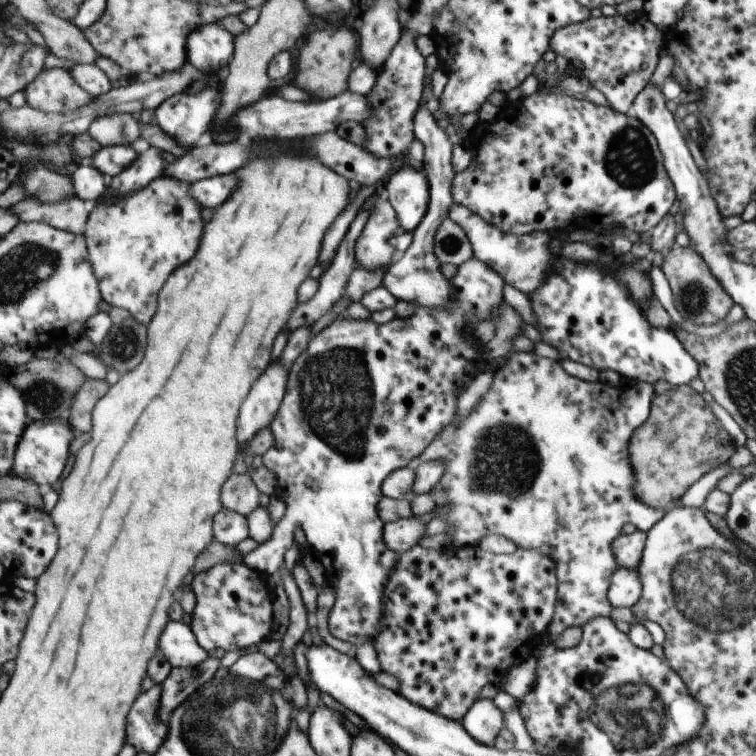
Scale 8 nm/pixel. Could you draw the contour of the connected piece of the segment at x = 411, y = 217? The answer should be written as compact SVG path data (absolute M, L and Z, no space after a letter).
M407 159L407 162L403 162L401 168L395 174L389 176L389 180L385 184L387 202L393 207L396 219L403 232L412 233L421 224L426 213L429 212L430 185L422 167Z

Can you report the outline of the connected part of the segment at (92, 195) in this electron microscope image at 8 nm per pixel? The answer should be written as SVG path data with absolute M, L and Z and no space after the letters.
M79 163L79 167L72 174L74 192L84 201L99 201L106 194L109 178L96 170L90 163Z

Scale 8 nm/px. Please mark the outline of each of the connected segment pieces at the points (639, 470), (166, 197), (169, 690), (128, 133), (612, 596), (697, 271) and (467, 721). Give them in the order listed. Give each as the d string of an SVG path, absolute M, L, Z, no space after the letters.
M659 379L651 384L654 387L653 400L650 401L650 414L639 427L639 434L631 439L631 464L635 466L635 496L648 507L667 512L679 506L681 495L701 476L733 454L735 446L721 423L715 419L703 398L689 385L672 385Z
M159 177L139 192L119 195L108 201L103 199L93 208L84 235L104 300L111 306L125 308L137 322L151 324L159 304L159 292L167 278L197 254L201 244L201 224L201 206L191 194L191 184L177 178Z
M212 657L194 669L174 667L171 676L163 684L163 706L159 708L161 721L169 724L175 710L191 697L195 690L201 688L201 684L205 685L207 681L213 681L215 672L219 668L221 668L219 659Z
M119 111L97 117L87 130L103 147L135 144L143 131L137 115Z
M618 567L609 586L609 601L612 607L630 606L639 600L641 585L636 570Z
M674 244L663 255L662 270L669 283L674 307L683 320L695 326L711 326L723 320L734 302L727 296L723 287L714 279L705 261L690 247Z
M492 699L476 700L462 719L462 726L476 741L493 747L493 739L504 726L502 712Z

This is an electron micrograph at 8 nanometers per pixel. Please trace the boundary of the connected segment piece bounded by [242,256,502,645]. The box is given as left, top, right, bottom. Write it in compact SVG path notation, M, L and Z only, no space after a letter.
M472 256L469 260L462 262L457 267L455 275L449 279L452 284L452 300L449 305L438 307L437 309L419 305L410 317L404 320L393 318L381 325L375 324L369 319L339 317L310 338L305 350L295 358L290 364L289 370L287 370L288 377L286 378L285 394L277 412L274 414L273 420L268 426L274 441L261 456L263 466L269 472L273 472L275 478L273 495L278 496L283 501L285 510L282 518L272 528L269 540L257 545L257 548L243 556L242 561L251 569L265 571L267 574L276 576L282 570L283 553L292 544L293 530L299 528L305 536L308 550L322 564L327 578L332 580L328 584L335 591L335 600L327 615L327 628L331 636L339 640L345 640L351 645L367 641L367 643L372 644L374 636L378 633L378 620L380 614L383 613L384 586L386 585L388 574L392 573L395 568L398 556L391 549L388 549L382 541L385 523L379 518L378 508L379 502L383 497L381 484L394 470L408 467L425 450L425 446L435 438L435 435L449 424L453 412L456 412L455 396L457 396L457 390L463 388L463 384L469 382L478 372L486 369L489 365L489 360L492 360L484 347L485 344L479 342L475 337L471 338L471 334L469 334L469 338L463 338L461 328L472 329L477 322L488 318L494 306L498 305L499 300L501 300L501 279L499 274L491 267L488 267L486 263L479 262L478 259Z

